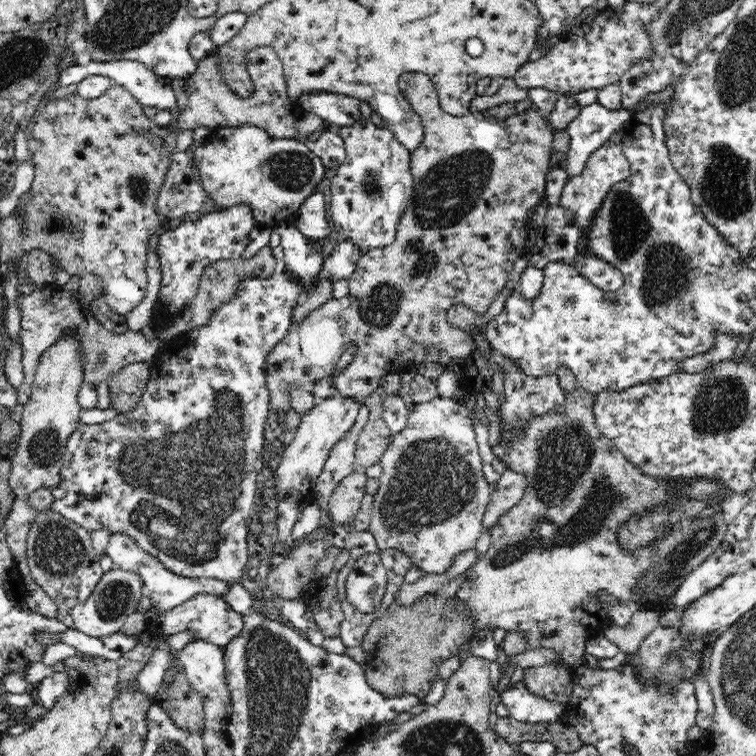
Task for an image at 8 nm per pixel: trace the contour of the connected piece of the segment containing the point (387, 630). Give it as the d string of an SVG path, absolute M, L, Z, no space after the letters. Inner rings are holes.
M435 593L425 594L409 605L392 603L384 616L379 617L364 635L362 648L366 653L363 662L364 673L371 688L384 695L397 696L414 694L420 701L431 692L431 687L439 674L439 667L448 659L458 655L462 645L472 638L473 620L457 610L457 598L436 597Z

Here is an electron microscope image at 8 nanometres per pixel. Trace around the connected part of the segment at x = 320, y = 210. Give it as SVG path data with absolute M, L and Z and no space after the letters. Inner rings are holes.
M320 186L303 205L300 205L299 212L293 221L308 241L330 236L332 231L328 224L328 218L326 218L326 196Z

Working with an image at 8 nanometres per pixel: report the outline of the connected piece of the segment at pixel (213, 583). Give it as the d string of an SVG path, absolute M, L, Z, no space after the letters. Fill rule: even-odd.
M114 533L109 536L105 555L109 556L116 566L140 575L143 580L142 592L149 596L151 607L157 608L161 613L172 610L174 606L180 606L182 602L186 602L188 598L192 598L195 594L208 593L220 596L229 589L229 582L224 582L223 580L216 580L215 578L184 578L179 574L174 574L157 558L149 555L140 546L136 545L136 541L132 537L122 533Z

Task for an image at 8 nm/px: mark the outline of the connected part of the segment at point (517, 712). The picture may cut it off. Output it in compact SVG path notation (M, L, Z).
M519 673L513 683L512 688L506 688L500 694L500 700L508 708L513 720L530 724L547 724L563 719L564 706L529 692Z

